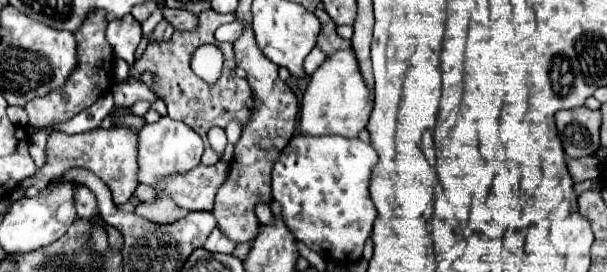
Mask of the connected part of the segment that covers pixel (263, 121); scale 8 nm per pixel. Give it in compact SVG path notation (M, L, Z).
M242 21L242 35L234 41L234 53L236 65L246 71L246 79L254 97L254 113L248 125L242 129L240 141L236 143L234 159L230 163L230 175L218 189L212 213L216 215L222 233L226 233L234 243L244 243L254 241L254 237L258 235L260 221L254 213L256 205L272 201L272 167L278 159L278 153L282 153L282 149L294 135L298 119L298 99L278 77L278 67L256 47L252 25L246 21Z

